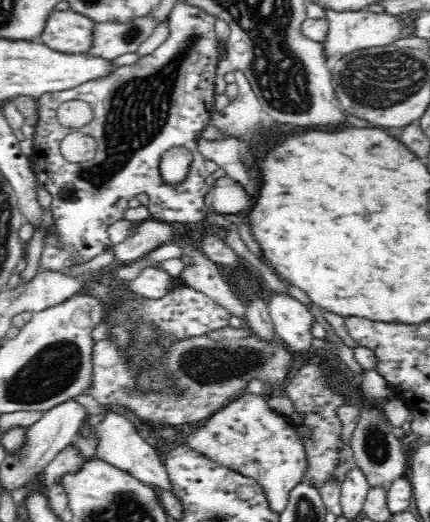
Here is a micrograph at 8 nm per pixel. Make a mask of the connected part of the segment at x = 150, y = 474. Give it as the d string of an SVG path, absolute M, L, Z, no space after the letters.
M102 408L101 420L105 416L105 420L96 425L97 437L99 437L99 446L97 446L96 458L105 460L105 462L123 470L129 472L129 474L135 476L137 480L141 480L145 484L152 485L158 491L169 491L171 495L176 496L176 492L172 490L172 484L170 484L169 475L167 470L161 463L161 458L157 454L155 447L151 447L147 444L137 432L136 426L132 419L124 413L116 411L112 408Z

